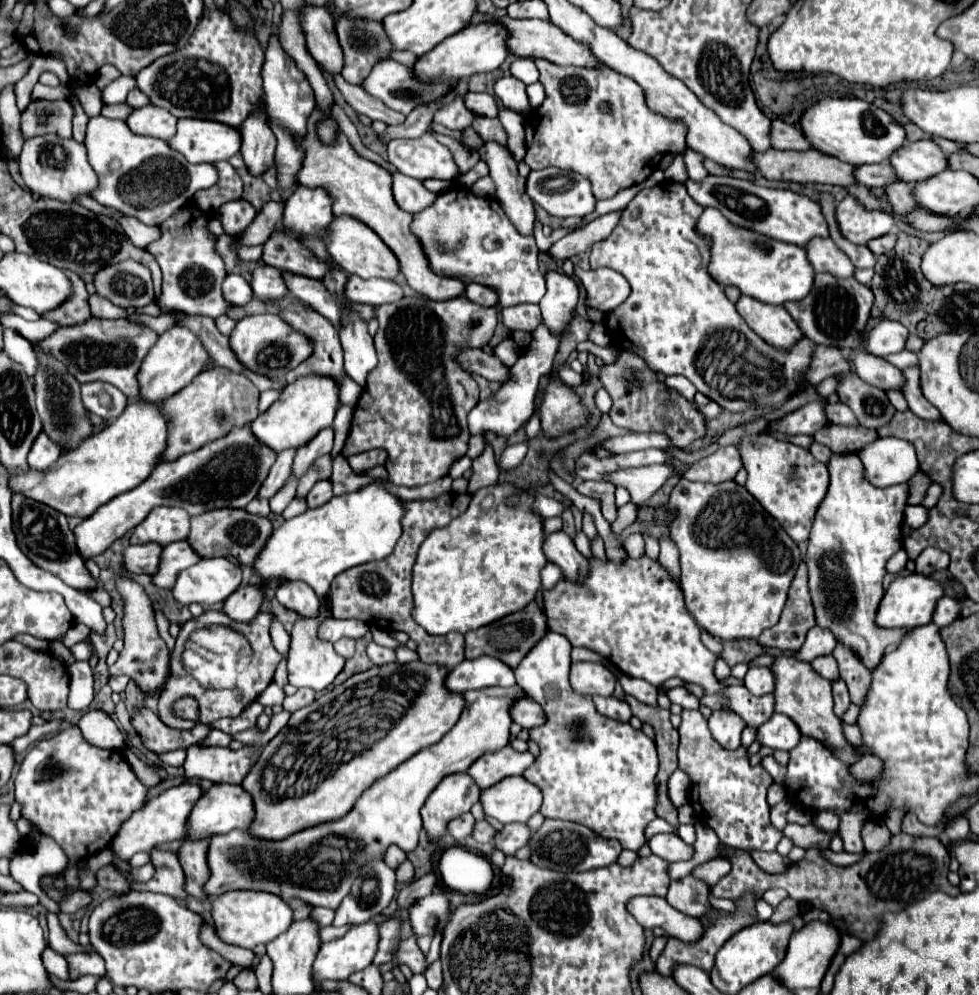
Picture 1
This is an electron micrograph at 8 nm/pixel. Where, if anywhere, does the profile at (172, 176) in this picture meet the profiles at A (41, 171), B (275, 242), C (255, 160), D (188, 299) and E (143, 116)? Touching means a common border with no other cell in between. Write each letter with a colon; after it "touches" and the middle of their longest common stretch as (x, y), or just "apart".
A: touches (91, 168)
B: apart
C: apart
D: touches (175, 211)
E: touches (142, 134)

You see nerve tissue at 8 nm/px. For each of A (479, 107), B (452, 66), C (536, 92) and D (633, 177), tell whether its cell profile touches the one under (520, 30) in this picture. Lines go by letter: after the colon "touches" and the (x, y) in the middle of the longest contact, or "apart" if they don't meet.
A: apart
B: touches (498, 23)
C: apart
D: touches (567, 65)

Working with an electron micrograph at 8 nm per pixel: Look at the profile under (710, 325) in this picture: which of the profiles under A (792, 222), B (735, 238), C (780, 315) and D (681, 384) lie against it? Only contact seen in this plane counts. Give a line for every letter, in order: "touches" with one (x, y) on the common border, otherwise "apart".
A: touches (691, 196)
B: touches (709, 250)
C: touches (760, 336)
D: touches (685, 378)

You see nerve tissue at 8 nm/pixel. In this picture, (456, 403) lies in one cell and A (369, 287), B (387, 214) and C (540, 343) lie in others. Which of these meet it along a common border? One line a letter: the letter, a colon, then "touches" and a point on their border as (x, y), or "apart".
A: touches (390, 302)
B: touches (436, 300)
C: touches (467, 417)

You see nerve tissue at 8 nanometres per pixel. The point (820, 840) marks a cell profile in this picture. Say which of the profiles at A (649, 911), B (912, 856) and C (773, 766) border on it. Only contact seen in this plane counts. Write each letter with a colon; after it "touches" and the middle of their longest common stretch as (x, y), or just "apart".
A: apart
B: touches (814, 847)
C: apart

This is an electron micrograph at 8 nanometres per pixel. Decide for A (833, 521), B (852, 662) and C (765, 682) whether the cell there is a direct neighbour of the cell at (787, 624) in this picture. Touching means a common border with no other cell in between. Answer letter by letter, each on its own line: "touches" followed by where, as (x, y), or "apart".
A: touches (809, 593)
B: apart
C: apart

